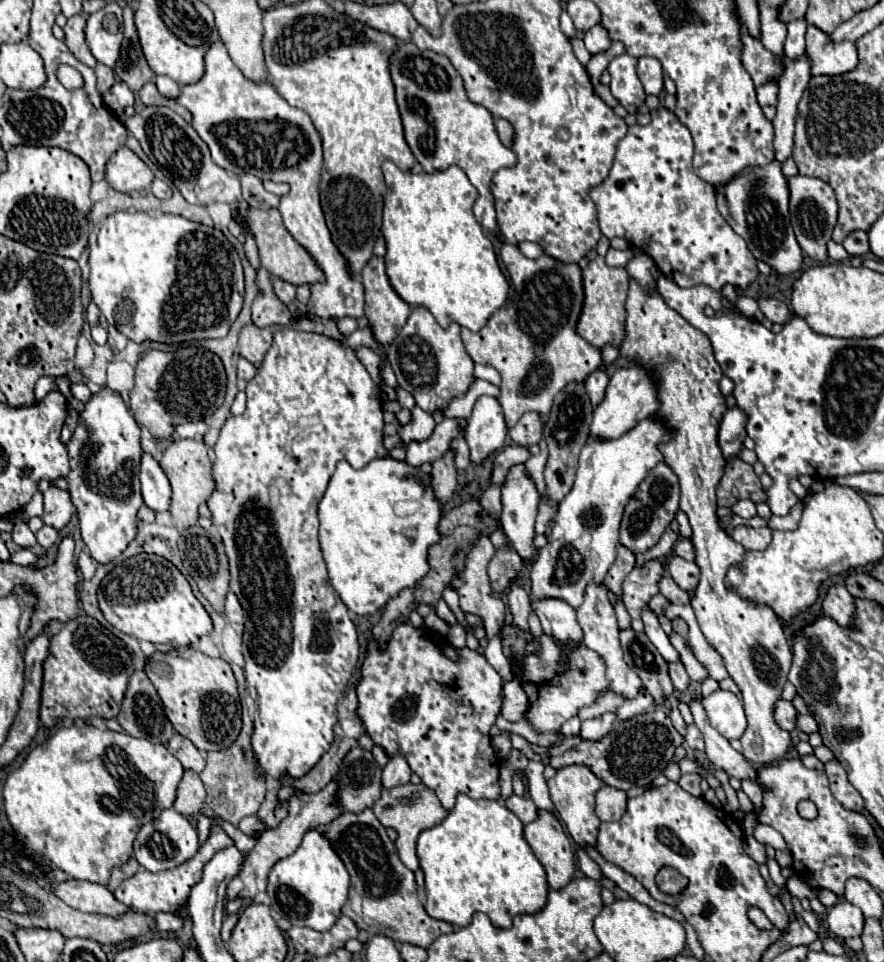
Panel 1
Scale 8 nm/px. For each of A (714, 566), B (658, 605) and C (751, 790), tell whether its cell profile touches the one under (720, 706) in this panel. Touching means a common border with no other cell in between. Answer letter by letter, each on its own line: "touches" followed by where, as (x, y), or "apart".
A: touches (745, 716)
B: apart
C: apart

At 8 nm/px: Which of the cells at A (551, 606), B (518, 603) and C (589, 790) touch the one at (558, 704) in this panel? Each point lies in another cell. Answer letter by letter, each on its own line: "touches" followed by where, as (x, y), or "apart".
A: touches (559, 638)
B: touches (518, 626)
C: apart

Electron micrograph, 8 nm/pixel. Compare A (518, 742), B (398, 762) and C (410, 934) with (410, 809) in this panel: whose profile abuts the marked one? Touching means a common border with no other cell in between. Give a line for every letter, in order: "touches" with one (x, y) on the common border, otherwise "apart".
A: apart
B: touches (396, 786)
C: touches (400, 858)

